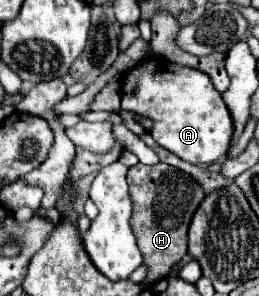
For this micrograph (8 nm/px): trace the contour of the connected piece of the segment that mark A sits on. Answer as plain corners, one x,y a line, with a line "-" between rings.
150,59
156,61
158,67
134,67
130,71
126,71
124,75
128,75
122,81
122,105
126,111
136,113
140,117
148,117
152,121
152,129
150,135
154,137
154,141
158,145
162,145
164,149
168,149
170,153
178,155
180,159
188,161
188,163
214,163
226,157
228,145
230,145
230,137
232,137
232,117
228,113
226,103
222,101
220,93
216,91
216,87
212,85
212,79
206,73
200,73
200,69
192,69
188,65
176,65
176,63
162,63
158,59

